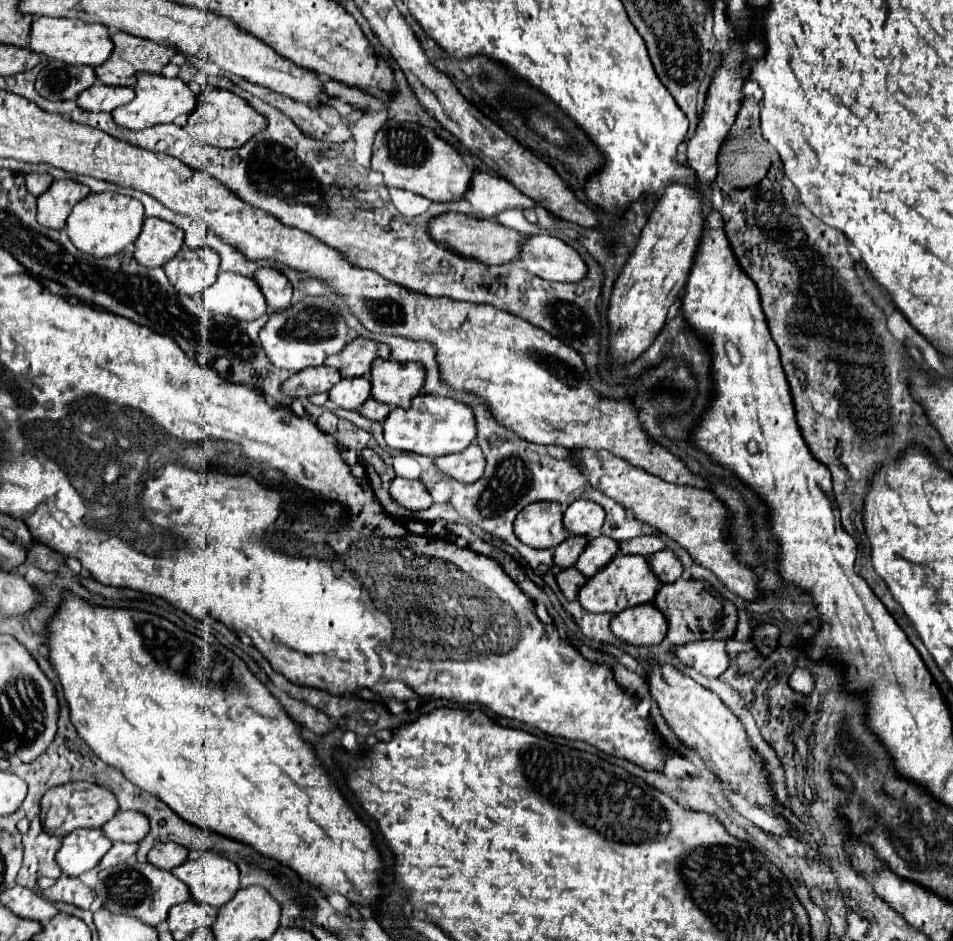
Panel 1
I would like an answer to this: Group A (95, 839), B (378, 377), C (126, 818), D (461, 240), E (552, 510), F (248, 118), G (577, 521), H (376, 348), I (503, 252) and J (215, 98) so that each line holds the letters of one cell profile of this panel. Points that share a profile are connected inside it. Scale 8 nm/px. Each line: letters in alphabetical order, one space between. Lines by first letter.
A
B
C
D I
E
F J
G
H

